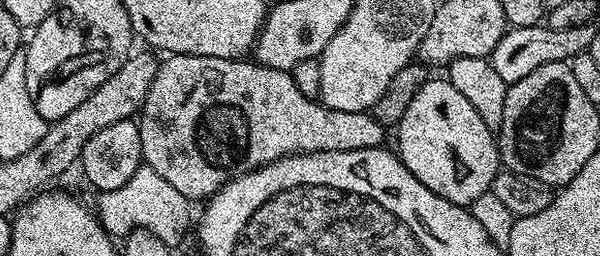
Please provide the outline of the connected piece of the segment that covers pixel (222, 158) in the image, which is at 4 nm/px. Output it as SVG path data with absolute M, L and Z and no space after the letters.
M168 54L160 62L157 73L153 77L153 85L149 85L149 93L145 97L138 116L139 136L141 137L142 162L150 166L160 177L165 177L178 193L184 195L190 201L206 200L208 197L220 191L230 179L235 179L238 175L247 175L257 167L264 167L267 163L272 163L282 159L285 155L304 155L305 153L317 153L318 151L344 151L345 149L373 149L384 146L385 129L367 111L342 111L341 109L329 109L319 99L310 99L297 89L290 71L281 69L269 69L261 64L248 61L246 58L222 59L221 57L201 57L200 55L173 55Z

